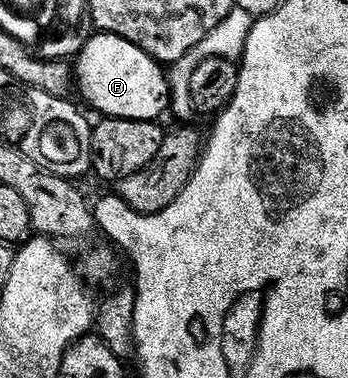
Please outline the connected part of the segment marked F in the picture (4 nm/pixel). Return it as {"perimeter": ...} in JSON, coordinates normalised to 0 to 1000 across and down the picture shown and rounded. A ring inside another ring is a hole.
{"perimeter":[[[273,85],[241,98],[236,122],[213,146],[210,217],[227,225],[227,249],[273,291],[287,291],[287,304],[313,312],[428,312],[454,315],[466,291],[486,280],[486,241],[480,233],[480,201],[471,177],[445,156],[428,151],[414,132],[394,127],[371,106],[359,106],[333,90],[299,90]]]}

